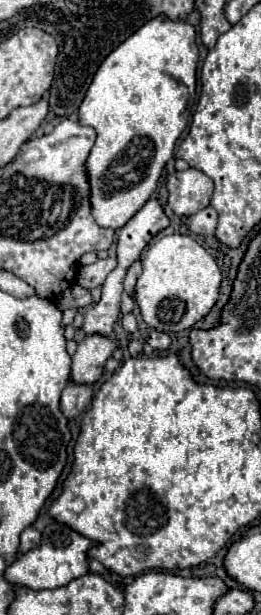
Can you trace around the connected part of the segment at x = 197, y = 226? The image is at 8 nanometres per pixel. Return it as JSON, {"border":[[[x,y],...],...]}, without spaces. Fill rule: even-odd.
{"border":[[[211,206],[199,210],[197,214],[191,214],[187,220],[189,232],[199,234],[199,236],[213,236],[215,226],[217,226],[217,212]]]}

